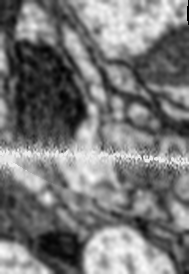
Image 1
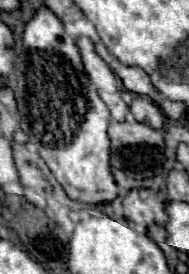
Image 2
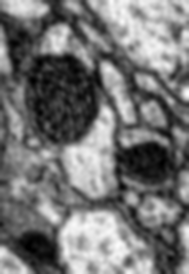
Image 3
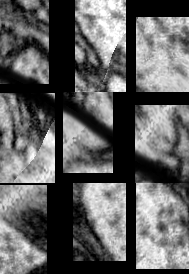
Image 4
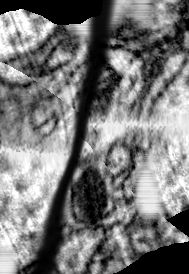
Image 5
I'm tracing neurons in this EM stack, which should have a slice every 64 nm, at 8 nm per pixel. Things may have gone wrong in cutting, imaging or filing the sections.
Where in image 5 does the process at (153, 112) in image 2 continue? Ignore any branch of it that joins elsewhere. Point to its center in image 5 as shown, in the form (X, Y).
(118, 160)

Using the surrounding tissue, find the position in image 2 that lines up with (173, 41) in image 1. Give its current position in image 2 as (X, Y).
(183, 42)

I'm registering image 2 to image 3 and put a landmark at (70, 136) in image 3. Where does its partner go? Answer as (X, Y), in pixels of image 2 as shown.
(59, 132)

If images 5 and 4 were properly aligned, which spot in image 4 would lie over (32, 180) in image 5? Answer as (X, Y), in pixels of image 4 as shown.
(117, 197)

